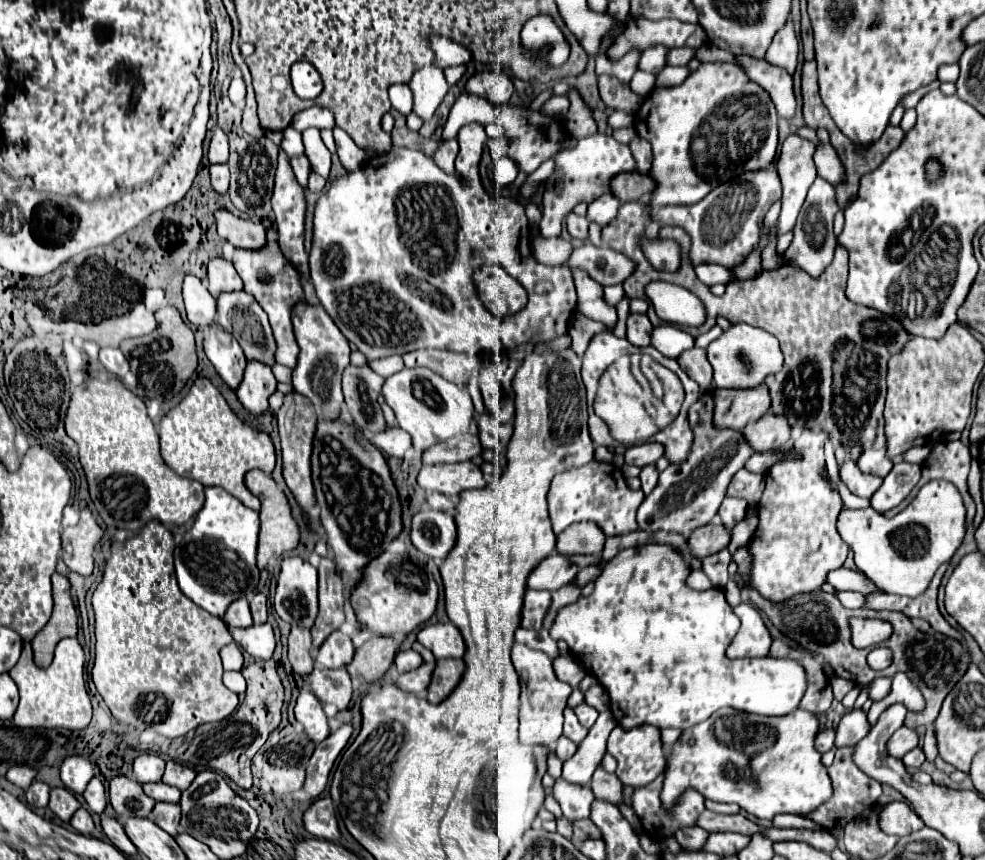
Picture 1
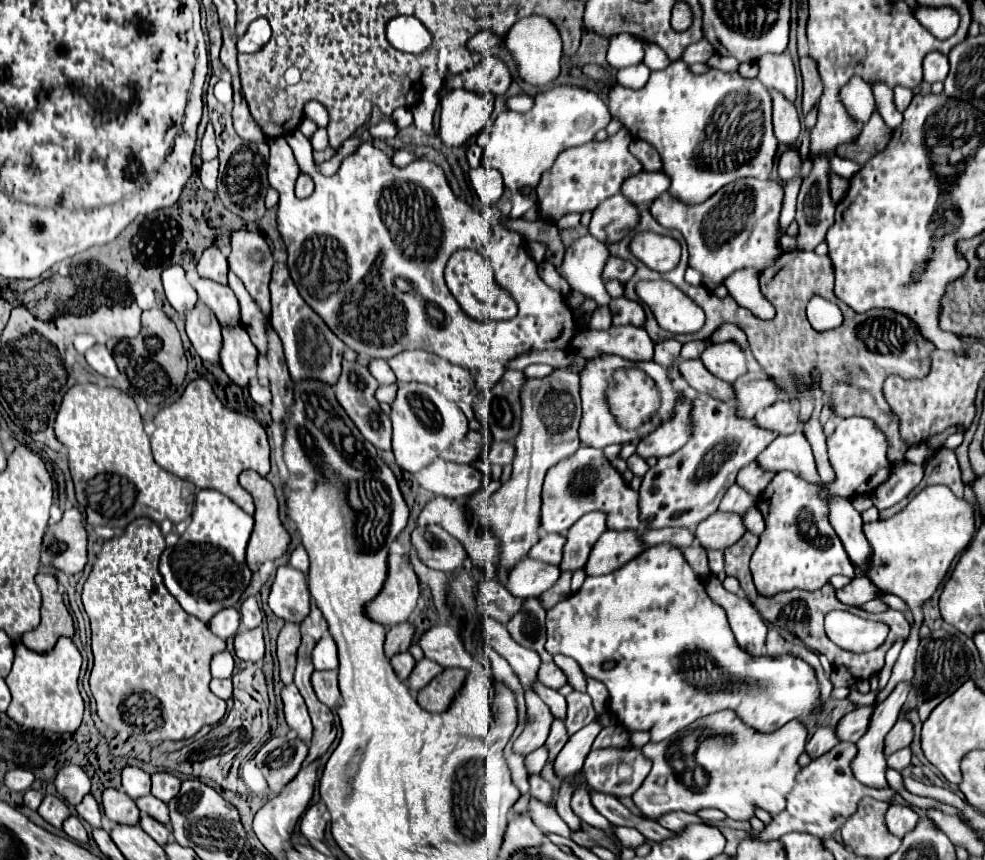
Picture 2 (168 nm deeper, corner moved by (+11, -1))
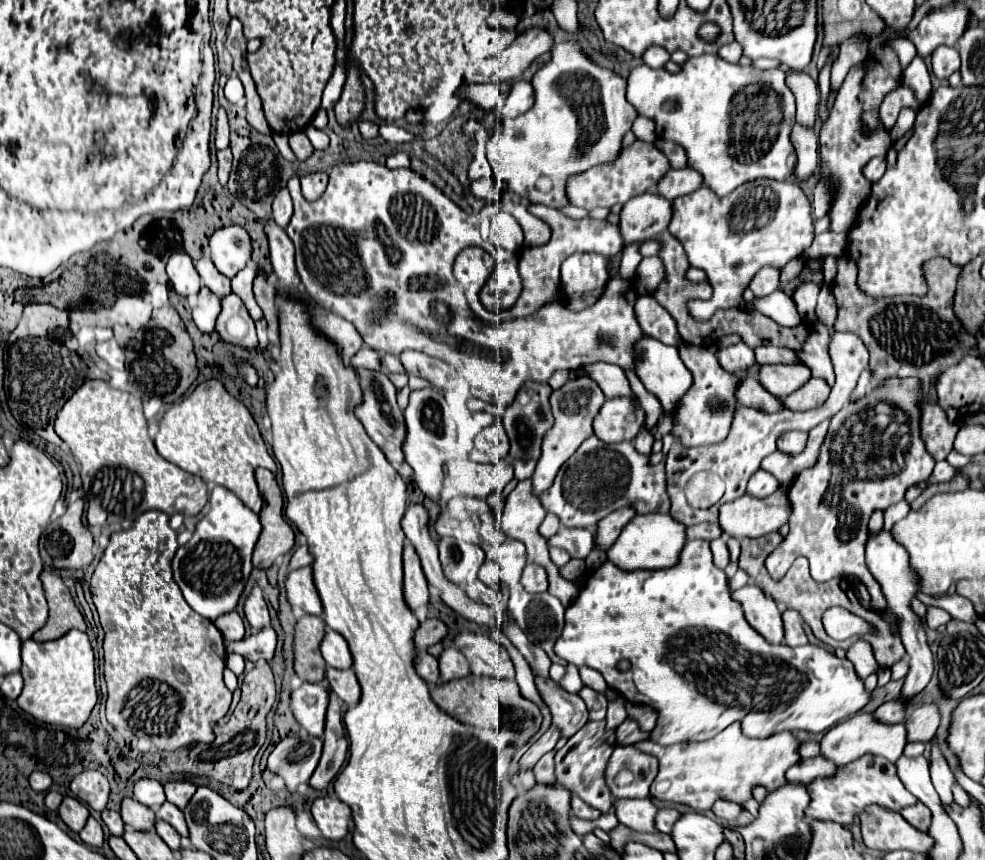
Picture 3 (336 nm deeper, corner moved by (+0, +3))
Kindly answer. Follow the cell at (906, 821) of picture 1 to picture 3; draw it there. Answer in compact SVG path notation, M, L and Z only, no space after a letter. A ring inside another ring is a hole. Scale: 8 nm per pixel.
M916 802L914 806L910 806L910 808L904 808L902 812L900 812L914 828L918 828L918 830L928 830L928 826L930 826L930 822L932 822L932 814L930 814L930 810L928 810L928 806L924 806L922 802Z

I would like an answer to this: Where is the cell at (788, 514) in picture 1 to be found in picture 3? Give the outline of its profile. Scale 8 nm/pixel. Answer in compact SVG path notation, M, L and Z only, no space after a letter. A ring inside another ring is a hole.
M886 378L886 380L880 382L880 386L876 386L872 392L868 392L864 396L864 400L850 402L836 416L832 416L830 428L828 428L828 434L822 442L816 464L802 470L798 474L798 478L794 480L792 488L790 488L790 502L794 506L794 516L790 516L790 534L766 558L766 568L768 568L768 572L774 580L782 580L786 576L786 572L790 570L792 562L798 556L804 556L804 558L810 560L810 574L816 582L828 582L836 576L856 576L858 580L862 580L866 584L866 588L872 596L874 608L880 608L880 610L886 608L886 598L882 596L882 590L878 588L878 582L870 574L870 570L866 566L866 560L864 560L864 548L866 548L866 538L868 538L868 520L870 520L874 510L886 510L894 502L904 500L906 490L914 484L926 482L930 478L932 470L934 470L936 460L930 456L930 452L926 450L924 440L920 436L920 416L922 416L920 404L922 404L922 384L920 384L920 380L916 380L916 378L904 378L904 380ZM878 402L886 402L886 404L892 404L892 406L904 410L904 414L908 416L908 422L910 422L910 444L908 444L908 448L900 446L900 450L898 450L894 446L894 448L890 448L888 458L884 458L884 444L886 442L884 442L884 438L880 438L880 432L874 430L872 420L870 420L874 416L874 406ZM854 434L864 434L864 436L858 436L858 438L864 438L864 440L860 440L860 444L856 444ZM866 436L870 436L870 438L866 438ZM854 452L856 454L866 454L866 456L856 456L854 458L852 456ZM856 460L860 460L860 462L856 462ZM836 520L838 520L838 530L836 530Z

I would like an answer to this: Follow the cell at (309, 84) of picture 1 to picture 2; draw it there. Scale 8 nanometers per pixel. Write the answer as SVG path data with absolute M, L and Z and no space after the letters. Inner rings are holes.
M311 100L311 102L305 104L303 116L309 118L309 120L313 120L317 126L327 126L329 122L329 114L326 108L322 104L319 104L319 102L315 102L315 100Z

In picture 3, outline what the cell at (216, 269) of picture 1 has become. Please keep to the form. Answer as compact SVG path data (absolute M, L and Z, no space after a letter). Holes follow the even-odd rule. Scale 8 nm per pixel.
M224 226L212 234L210 250L216 268L232 278L248 264L252 256L252 240L242 226Z

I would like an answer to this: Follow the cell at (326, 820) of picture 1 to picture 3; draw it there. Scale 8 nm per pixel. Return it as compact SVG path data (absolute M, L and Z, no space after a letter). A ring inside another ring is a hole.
M322 796L314 800L312 816L324 838L342 840L348 834L348 822L352 818L352 810L336 796Z

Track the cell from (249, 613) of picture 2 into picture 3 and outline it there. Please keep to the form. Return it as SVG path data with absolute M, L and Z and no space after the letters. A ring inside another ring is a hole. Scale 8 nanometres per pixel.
M258 586L252 588L250 596L244 602L244 616L246 616L252 630L262 630L264 626L270 624L268 606L266 606L266 602L262 598L262 590Z

